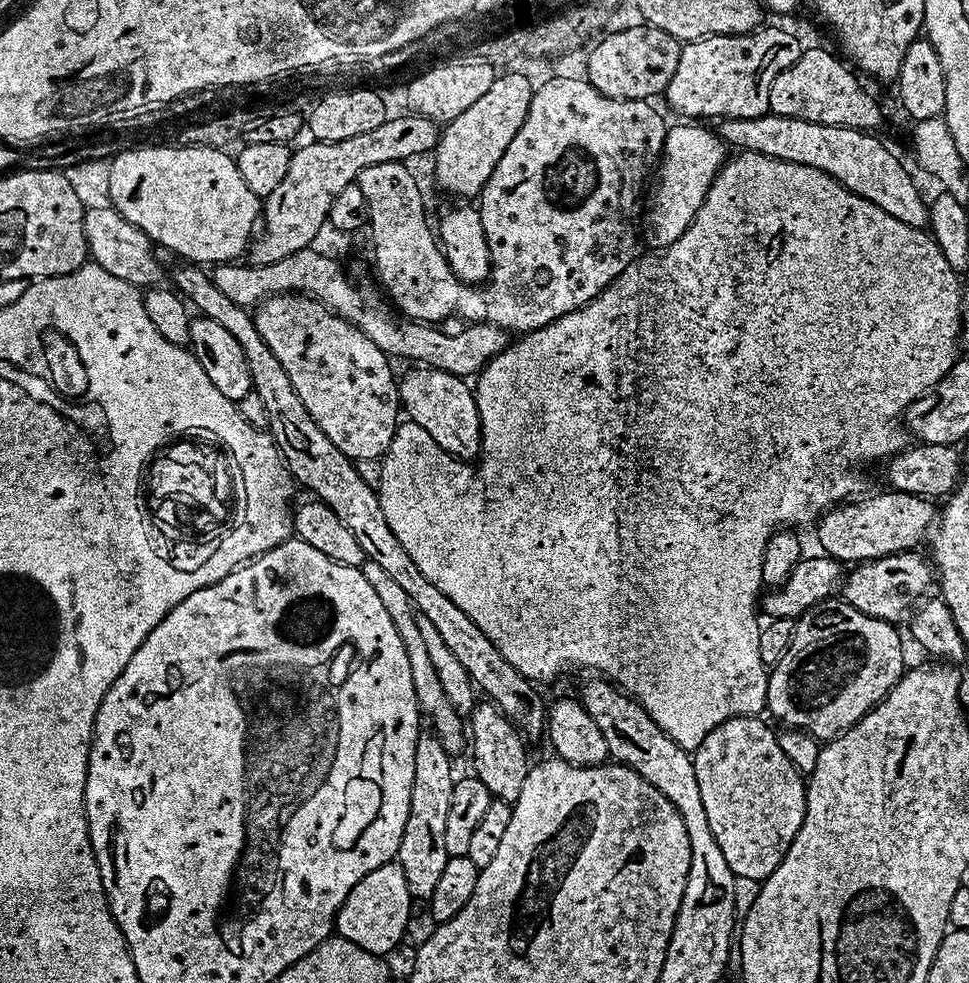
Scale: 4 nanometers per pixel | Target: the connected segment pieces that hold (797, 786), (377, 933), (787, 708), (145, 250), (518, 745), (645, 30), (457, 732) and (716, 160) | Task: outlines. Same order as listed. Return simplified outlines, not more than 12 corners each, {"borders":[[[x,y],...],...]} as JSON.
{"borders":[[[759,715],[714,726],[692,765],[736,877],[762,882],[806,780]],[[400,863],[358,882],[335,935],[372,956],[399,946],[414,901]],[[843,598],[795,617],[767,711],[827,742],[906,671],[901,629]],[[84,210],[91,263],[144,290],[166,268],[118,210]],[[491,702],[470,712],[474,774],[515,804],[525,737]],[[643,22],[591,45],[586,79],[615,100],[651,101],[681,41]],[[383,569],[361,572],[377,591],[410,661],[421,713],[450,754],[466,738],[442,690],[409,598]],[[700,122],[671,125],[648,200],[649,249],[694,222],[726,163]]]}

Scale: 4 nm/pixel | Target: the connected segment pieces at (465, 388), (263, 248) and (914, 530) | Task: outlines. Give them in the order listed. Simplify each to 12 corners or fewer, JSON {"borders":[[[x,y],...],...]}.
{"borders":[[[412,366],[400,402],[449,456],[480,454],[480,415],[463,376]],[[389,115],[295,149],[251,263],[309,247],[366,166],[431,153],[437,121]],[[876,492],[829,508],[823,555],[863,562],[911,552],[938,516],[933,501]]]}

